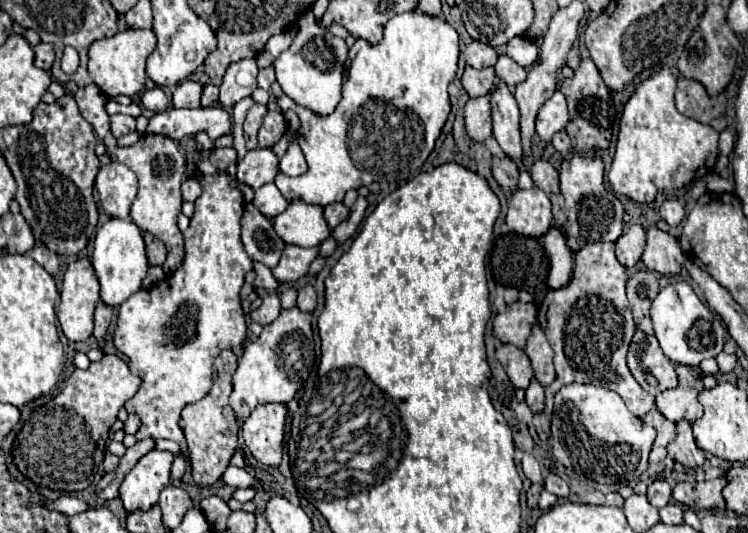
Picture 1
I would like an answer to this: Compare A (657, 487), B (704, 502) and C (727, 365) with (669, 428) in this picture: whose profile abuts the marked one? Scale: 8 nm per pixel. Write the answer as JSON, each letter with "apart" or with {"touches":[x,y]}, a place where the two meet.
{"A":"apart","B":"apart","C":"apart"}

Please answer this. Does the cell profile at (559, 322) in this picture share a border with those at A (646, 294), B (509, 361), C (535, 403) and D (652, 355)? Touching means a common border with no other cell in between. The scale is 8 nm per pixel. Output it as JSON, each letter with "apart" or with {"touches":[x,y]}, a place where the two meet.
{"A":{"touches":[628,302]},"B":"apart","C":{"touches":[544,398]},"D":{"touches":[631,372]}}

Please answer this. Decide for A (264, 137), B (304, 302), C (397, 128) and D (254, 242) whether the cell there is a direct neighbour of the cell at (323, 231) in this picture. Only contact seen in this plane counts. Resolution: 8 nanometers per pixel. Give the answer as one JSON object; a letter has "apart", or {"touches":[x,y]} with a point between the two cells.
{"A":"apart","B":"apart","C":{"touches":[307,202]},"D":{"touches":[277,233]}}

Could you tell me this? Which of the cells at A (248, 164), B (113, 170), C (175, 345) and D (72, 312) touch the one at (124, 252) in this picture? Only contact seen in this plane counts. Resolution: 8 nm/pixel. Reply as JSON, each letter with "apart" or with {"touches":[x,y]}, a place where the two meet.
{"A":"apart","B":{"touches":[119,217]},"C":{"touches":[128,296]},"D":{"touches":[95,276]}}

